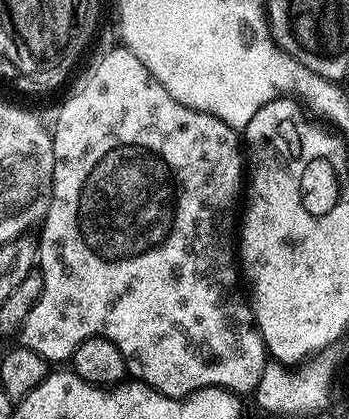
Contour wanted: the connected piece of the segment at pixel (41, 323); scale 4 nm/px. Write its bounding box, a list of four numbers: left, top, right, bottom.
[19,48,267,397]

